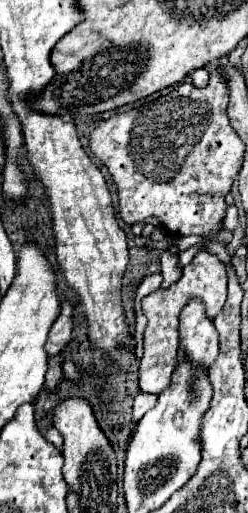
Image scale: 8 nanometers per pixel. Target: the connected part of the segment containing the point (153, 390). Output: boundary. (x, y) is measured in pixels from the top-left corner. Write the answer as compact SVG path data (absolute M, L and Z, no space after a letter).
M198 252L192 262L184 268L182 278L166 290L156 290L142 300L142 312L148 318L144 330L144 356L140 362L140 390L146 394L160 394L168 384L176 368L178 354L178 316L188 300L200 298L206 306L206 314L214 318L226 300L226 266L208 252Z

